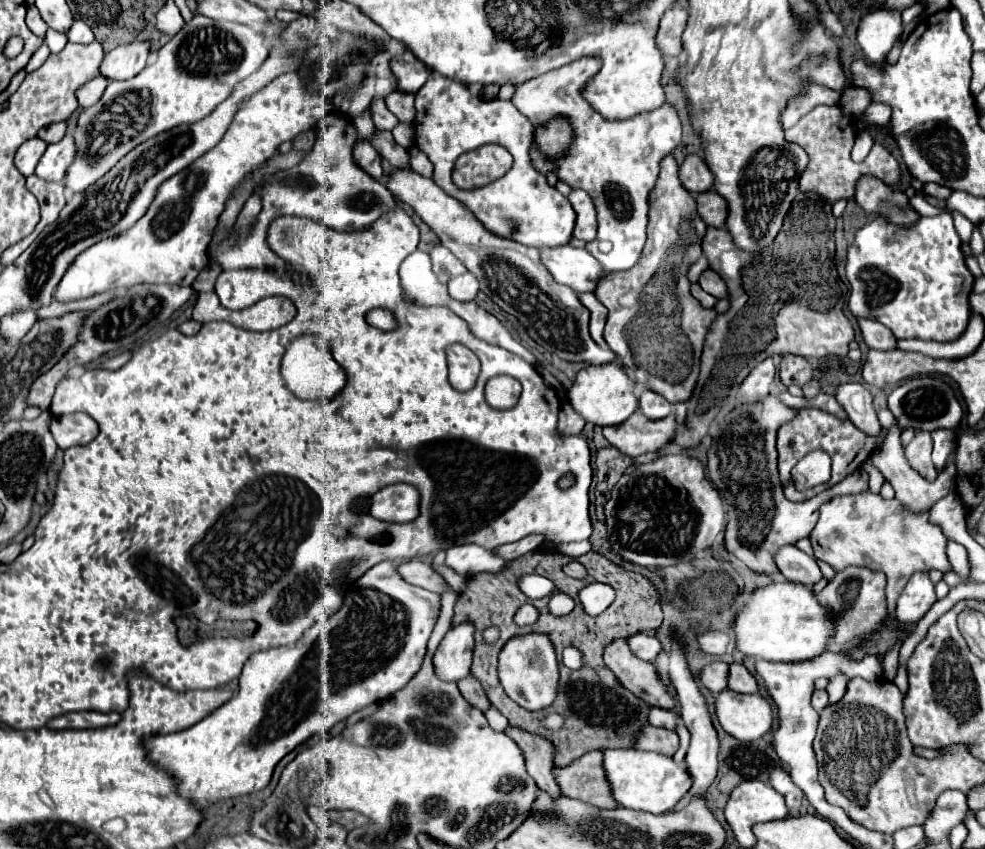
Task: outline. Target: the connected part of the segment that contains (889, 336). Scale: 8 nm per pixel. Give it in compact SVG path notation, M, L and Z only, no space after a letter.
M857 318L857 322L859 322L859 328L861 328L863 342L869 348L879 348L879 350L895 348L897 340L895 340L893 332L889 332L883 324L879 324L875 320L869 320L869 318Z

